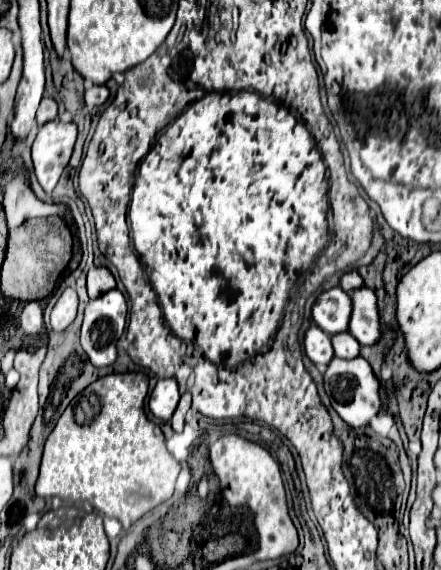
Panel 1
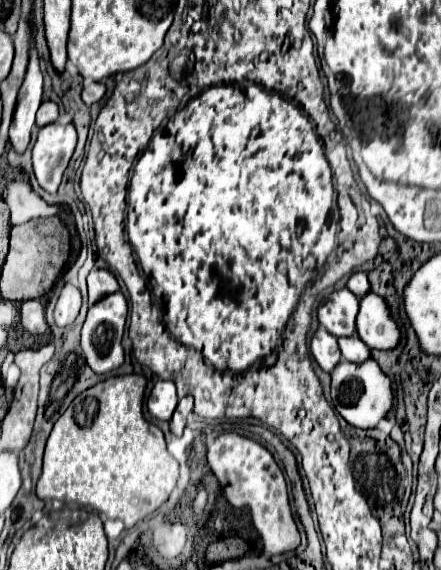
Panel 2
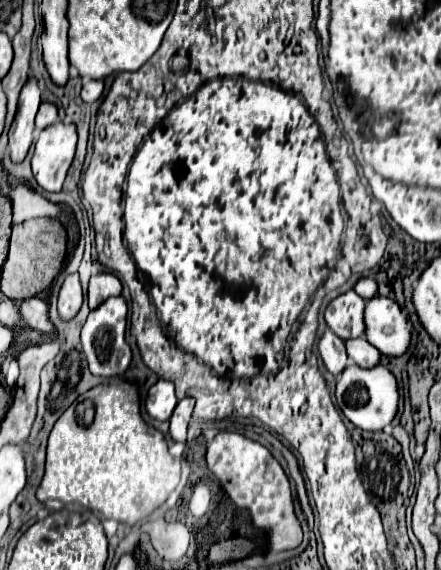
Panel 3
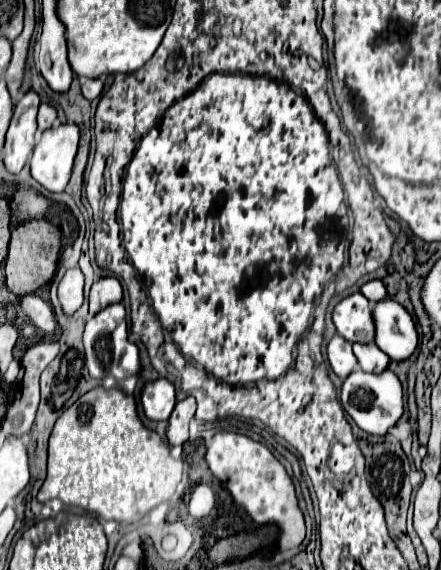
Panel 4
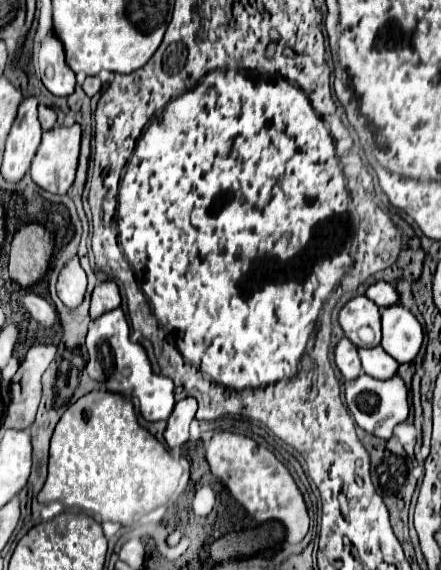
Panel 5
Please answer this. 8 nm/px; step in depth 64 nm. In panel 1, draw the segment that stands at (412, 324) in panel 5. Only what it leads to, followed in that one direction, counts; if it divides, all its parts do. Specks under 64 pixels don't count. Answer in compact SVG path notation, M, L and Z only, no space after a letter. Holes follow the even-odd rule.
M366 286L352 290L352 314L350 314L350 322L348 322L348 332L360 344L378 342L380 328L378 328L376 294Z

